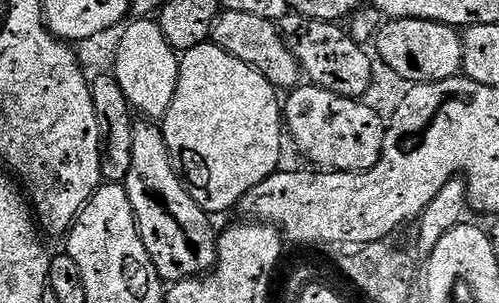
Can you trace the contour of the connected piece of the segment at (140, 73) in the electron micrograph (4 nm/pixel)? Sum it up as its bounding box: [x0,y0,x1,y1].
[112,19,180,118]

